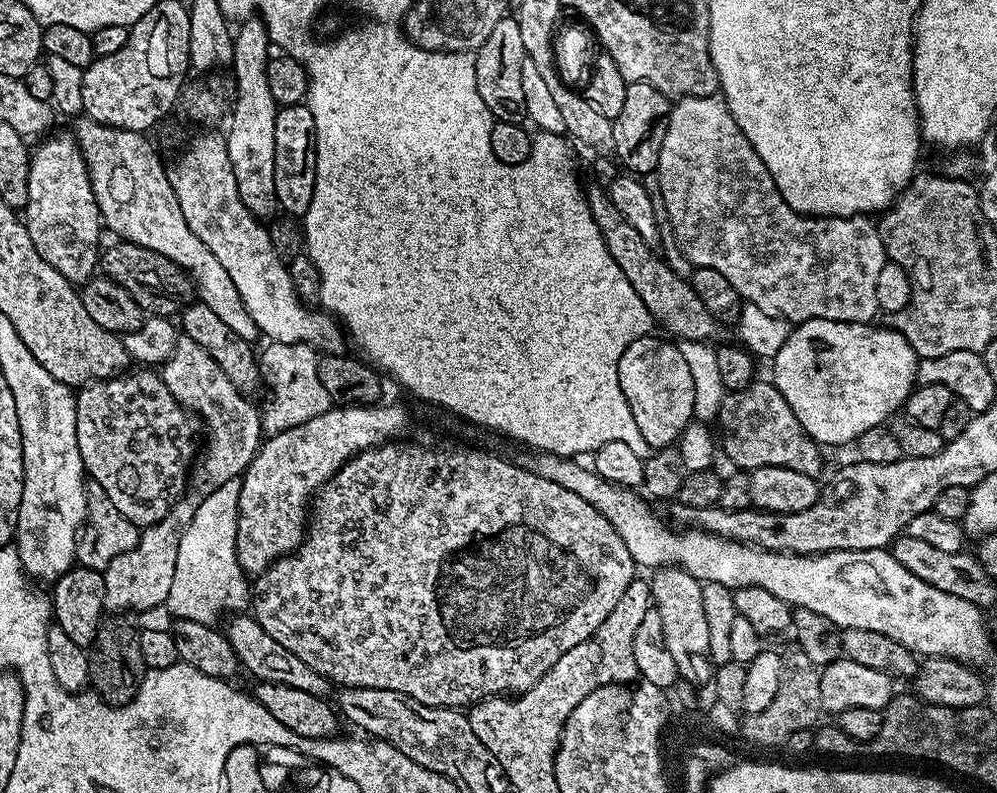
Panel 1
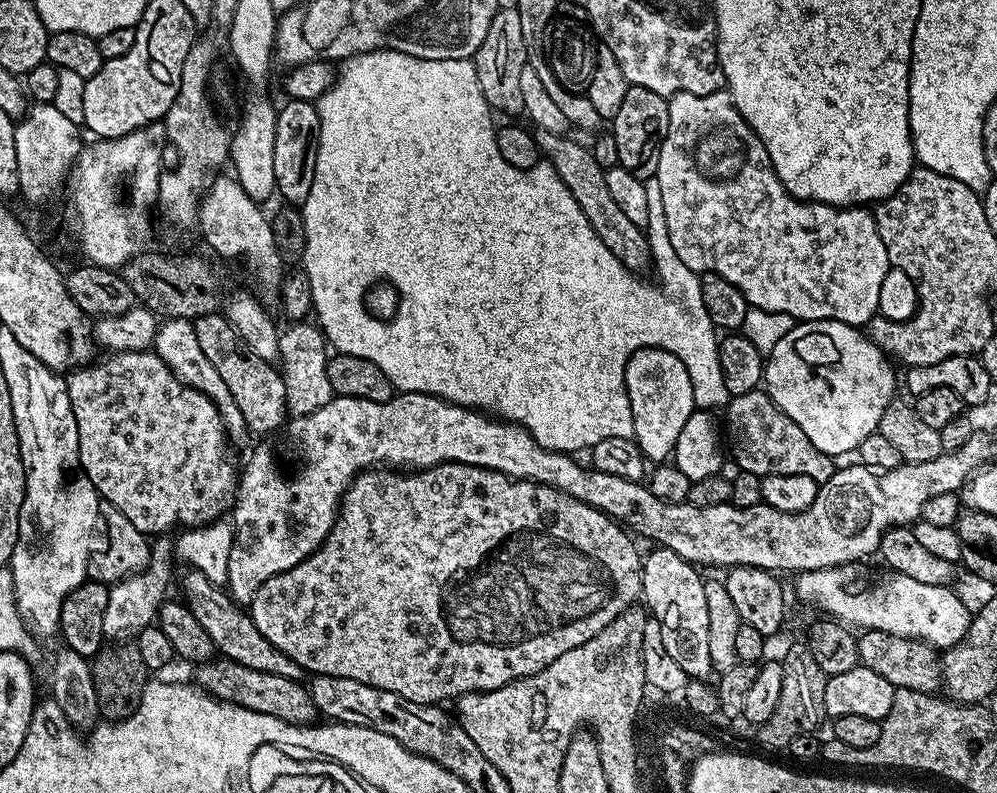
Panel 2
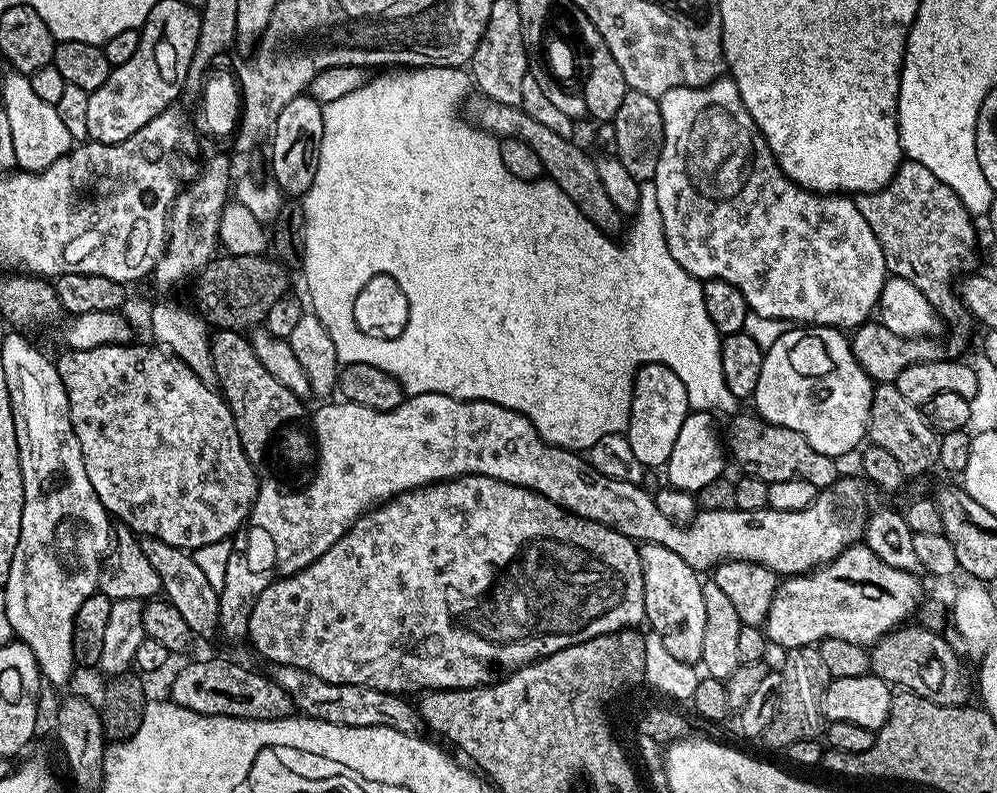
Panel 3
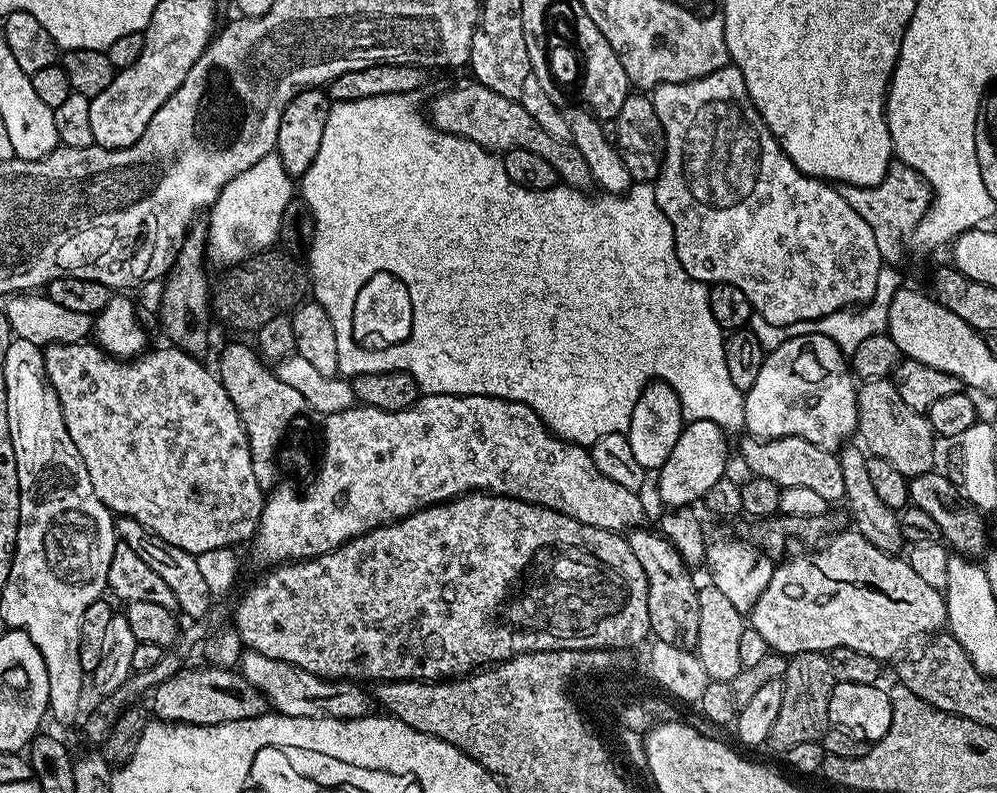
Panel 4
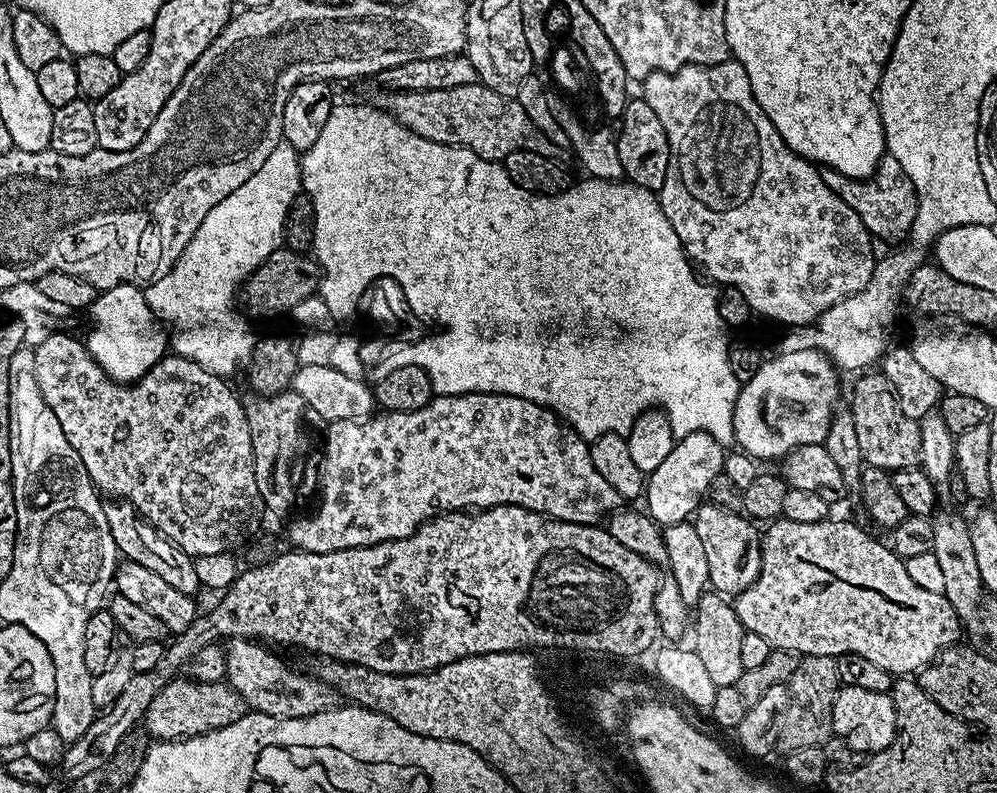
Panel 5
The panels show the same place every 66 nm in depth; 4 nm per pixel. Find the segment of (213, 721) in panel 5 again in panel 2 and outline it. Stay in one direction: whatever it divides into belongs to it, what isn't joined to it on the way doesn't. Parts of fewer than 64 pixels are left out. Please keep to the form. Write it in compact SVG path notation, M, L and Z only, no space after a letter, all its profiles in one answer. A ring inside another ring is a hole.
M213 658L195 669L195 683L217 700L254 710L258 714L270 714L270 718L282 718L282 722L311 726L317 723L318 713L307 687L300 680L291 680L281 675L259 673L247 666L225 658Z

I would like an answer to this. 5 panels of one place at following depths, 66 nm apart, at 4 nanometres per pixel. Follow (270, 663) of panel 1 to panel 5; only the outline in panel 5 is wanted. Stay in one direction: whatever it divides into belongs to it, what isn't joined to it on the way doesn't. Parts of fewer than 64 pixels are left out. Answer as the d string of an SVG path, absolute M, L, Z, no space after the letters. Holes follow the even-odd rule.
M113 499L104 504L104 513L106 526L110 526L110 534L116 543L117 553L124 560L133 560L138 562L138 566L146 566L146 570L154 570L154 574L161 576L170 586L174 586L174 590L182 594L195 597L196 591L201 591L202 585L198 578L195 559L186 555L173 540L166 539L149 520L140 515L140 511L133 504Z

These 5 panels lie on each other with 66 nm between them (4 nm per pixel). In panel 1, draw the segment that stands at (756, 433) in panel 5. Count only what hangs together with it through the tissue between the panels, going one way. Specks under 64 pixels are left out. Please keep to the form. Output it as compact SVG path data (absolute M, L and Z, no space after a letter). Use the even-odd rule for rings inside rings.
M802 320L793 327L796 328L793 332L791 329L785 335L784 345L778 350L775 359L771 361L771 383L775 384L776 389L782 394L782 398L786 398L790 410L794 410L794 418L798 418L798 422L804 427L808 437L815 440L821 446L827 446L827 444L851 445L862 434L866 434L866 430L881 427L885 421L895 417L903 409L904 403L908 401L908 396L912 393L913 387L917 383L916 366L918 357L915 350L910 346L910 342L906 342L903 332L898 332L891 326L875 328L876 326L872 322L867 324L851 324L850 322L842 322L841 320Z

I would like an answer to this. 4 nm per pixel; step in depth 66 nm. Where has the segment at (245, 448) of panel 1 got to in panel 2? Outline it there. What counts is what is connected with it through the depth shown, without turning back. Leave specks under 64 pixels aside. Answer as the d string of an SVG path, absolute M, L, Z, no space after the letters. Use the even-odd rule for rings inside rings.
M168 322L161 323L156 330L154 351L157 356L162 358L162 362L166 362L166 366L180 383L185 384L187 388L193 388L206 394L206 398L210 398L210 402L214 402L214 406L220 411L229 441L249 439L250 433L246 418L242 418L242 410L238 410L238 402L234 402L230 389L226 386L226 382L222 382L218 370L214 370L210 358L206 358L206 354L202 354L202 346L198 346L195 327L173 326ZM168 538L151 545L147 568L133 572L122 580L117 580L108 589L106 614L103 619L103 632L107 639L128 638L149 627L157 619L161 604L165 603L168 583L172 580L172 560L174 561L174 544Z

